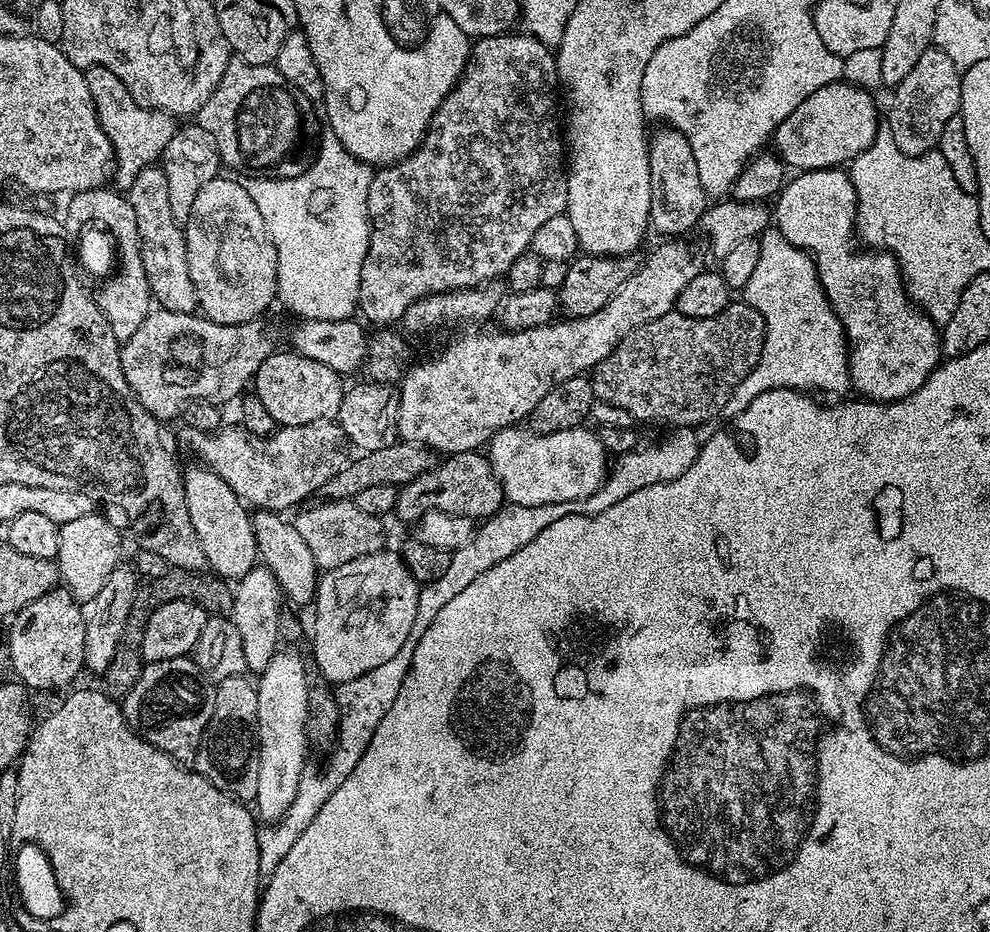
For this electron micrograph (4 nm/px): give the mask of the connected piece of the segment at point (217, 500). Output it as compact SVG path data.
M203 466L195 467L183 469L186 510L190 510L194 534L198 534L198 542L202 542L208 568L221 580L240 581L258 564L252 516L244 501L230 490L230 486L226 486L226 482L222 482L222 478L218 478L218 474Z

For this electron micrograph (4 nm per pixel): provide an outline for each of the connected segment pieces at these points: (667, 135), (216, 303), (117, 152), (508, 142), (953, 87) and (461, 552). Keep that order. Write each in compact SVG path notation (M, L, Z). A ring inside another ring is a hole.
M664 126L661 132L651 133L648 146L650 158L650 214L648 223L651 231L661 232L664 238L680 238L693 227L699 225L702 214L710 207L710 197L702 186L702 178L698 178L698 162L694 162L694 150L690 150L690 142L676 128Z
M224 179L206 182L206 186L198 190L198 198L194 198L194 206L183 230L190 262L190 278L194 278L194 286L198 286L199 311L219 324L241 324L261 319L272 300L274 304L277 299L278 254L270 230L266 230L266 222L262 222L262 214L258 214L258 206L254 206L254 198L246 194L239 179Z
M90 66L83 69L86 86L90 86L90 96L96 107L100 125L110 138L114 157L114 184L120 190L132 185L132 180L142 170L153 167L163 157L170 138L174 138L178 127L177 117L171 112L157 108L146 108L132 99L130 90L106 66Z
M503 34L501 36L494 37L482 37L477 39L475 43L471 45L470 55L468 57L468 65L464 68L464 73L460 75L460 80L453 88L451 94L440 103L436 113L432 115L432 120L428 123L428 133L424 135L424 140L421 142L419 148L405 156L402 160L397 160L395 164L383 165L373 175L370 186L368 187L368 214L370 217L370 223L372 225L372 233L368 239L368 249L366 250L366 258L362 262L362 282L360 283L360 302L358 305L358 312L361 317L369 325L372 326L392 326L397 322L403 321L406 310L416 300L422 299L423 296L431 296L433 294L439 294L441 292L458 292L461 290L467 290L469 288L479 288L487 285L489 282L496 282L499 278L507 277L510 266L514 266L514 262L518 262L518 258L522 253L529 251L532 247L532 239L534 238L537 230L544 226L546 222L550 221L550 218L554 218L555 215L565 214L568 206L568 174L566 171L566 140L562 135L562 116L556 113L556 88L558 92L558 77L556 75L556 58L553 49L549 45L543 44L538 37L531 34L519 34L520 36L514 36L515 34Z
M933 46L926 50L926 54L922 54L922 58L918 58L918 63L911 68L910 74L906 74L906 78L902 78L902 82L895 85L893 92L896 93L892 96L888 116L886 112L886 132L888 128L892 135L892 144L901 152L901 157L925 156L939 145L942 130L946 130L946 122L950 122L950 118L957 116L960 110L961 75L961 69L954 66L952 59L942 49Z
M505 503L504 507L499 508L493 516L487 517L481 523L484 524L481 528L479 525L475 529L472 540L466 542L466 546L451 553L450 566L446 566L442 578L434 578L434 582L421 587L418 598L418 614L414 614L414 626L410 630L410 638L406 638L405 644L402 645L402 650L398 650L398 654L394 654L394 658L390 658L390 662L382 662L382 666L339 685L335 689L336 705L340 707L340 727L334 737L334 743L331 745L331 747L333 746L332 753L329 754L328 761L324 764L324 772L305 771L298 784L297 797L294 798L292 806L286 810L283 820L279 823L269 823L259 829L258 854L260 855L261 873L271 874L274 870L278 870L278 862L282 862L282 858L286 858L286 854L290 854L290 849L294 846L294 842L298 842L302 830L306 830L306 826L310 826L310 822L314 822L318 810L322 810L322 806L326 806L330 794L334 794L334 790L338 790L338 786L342 786L342 782L346 782L350 770L354 770L354 766L358 766L362 754L366 754L366 746L370 746L370 738L374 738L374 730L378 730L378 722L382 722L382 718L386 718L386 710L390 710L390 706L394 706L394 698L398 698L398 694L402 690L402 682L410 670L412 655L422 634L431 626L434 618L438 618L442 606L446 606L446 602L450 602L450 598L462 594L462 590L466 590L466 586L470 586L470 582L474 582L474 578L478 578L478 574L490 570L490 566L498 566L498 562L502 562L502 558L510 558L510 554L522 550L522 546L526 546L526 542L534 542L534 538L538 538L538 534L542 534L542 530L546 530L546 526L550 526L550 522L558 522L558 518L566 518L573 515L573 512L574 508L571 504L518 506Z

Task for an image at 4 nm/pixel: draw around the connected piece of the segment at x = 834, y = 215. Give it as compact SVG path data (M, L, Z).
M843 167L819 168L813 172L801 171L799 174L793 175L796 177L793 180L791 177L775 197L774 205L776 204L776 212L774 208L774 224L780 227L781 234L788 239L787 243L791 247L798 248L801 252L807 252L809 256L814 258L817 275L820 277L820 284L828 296L828 301L832 304L832 309L836 311L836 316L844 324L844 330L850 345L848 375L851 387L853 389L857 388L860 391L857 393L863 399L879 400L882 404L890 404L894 400L901 400L910 394L914 394L930 378L932 371L940 367L942 363L942 336L938 331L938 325L921 308L916 307L908 296L908 292L904 288L904 276L901 274L898 262L893 258L892 253L879 250L861 250L854 243L854 233L856 230L856 191L852 185L852 176L849 173L844 173L844 171Z

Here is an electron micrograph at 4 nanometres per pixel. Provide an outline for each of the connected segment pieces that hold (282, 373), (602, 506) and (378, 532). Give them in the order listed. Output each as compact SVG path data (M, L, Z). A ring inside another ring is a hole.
M294 350L287 351L273 352L256 372L254 395L266 410L270 410L270 418L285 428L306 426L319 420L336 420L346 391L340 373L330 370L330 366L322 366L322 362L314 362L314 358L299 356Z
M677 428L671 433L673 436L668 436L665 440L660 440L657 444L648 444L643 448L643 446L637 446L631 448L629 452L621 452L615 457L614 463L611 465L610 471L608 473L608 479L604 481L604 485L597 490L594 494L590 494L586 499L582 501L582 512L585 516L596 516L602 510L610 510L610 506L614 506L614 502L622 502L622 498L630 498L630 494L634 494L637 490L646 490L646 486L658 486L662 482L674 482L674 478L682 478L682 474L686 474L686 470L690 470L690 466L694 466L694 458L698 458L700 453L700 445L702 443L701 437L696 437L698 434L696 428Z
M324 500L319 503L313 508L305 507L305 512L294 520L298 534L306 538L306 546L310 546L310 554L314 554L317 569L337 568L346 562L354 562L354 558L374 554L385 547L385 521L381 517L358 510L352 500Z

